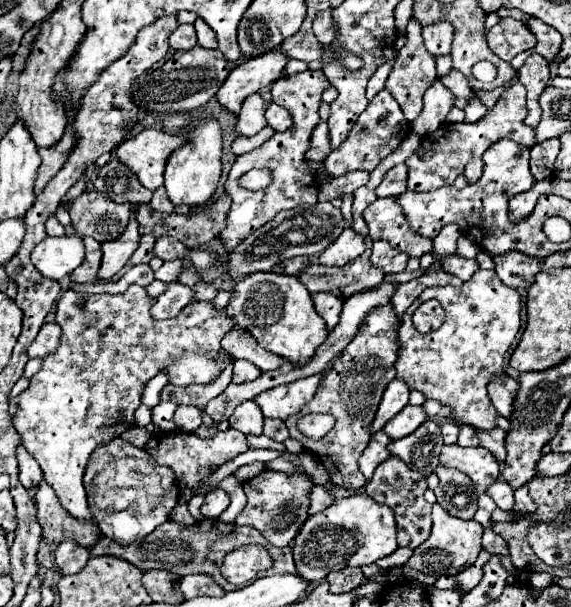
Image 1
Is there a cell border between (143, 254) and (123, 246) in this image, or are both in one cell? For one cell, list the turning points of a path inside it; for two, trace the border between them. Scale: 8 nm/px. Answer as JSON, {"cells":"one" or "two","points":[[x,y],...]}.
{"cells":"two","points":[[110,281],[110,279],[128,263],[133,253],[138,249],[141,236]]}

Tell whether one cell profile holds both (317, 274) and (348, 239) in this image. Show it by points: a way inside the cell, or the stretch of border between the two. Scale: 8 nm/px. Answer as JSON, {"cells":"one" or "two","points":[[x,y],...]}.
{"cells":"two","points":[[318,263],[325,266],[344,266],[348,261],[364,253],[366,246],[362,235],[351,228]]}

